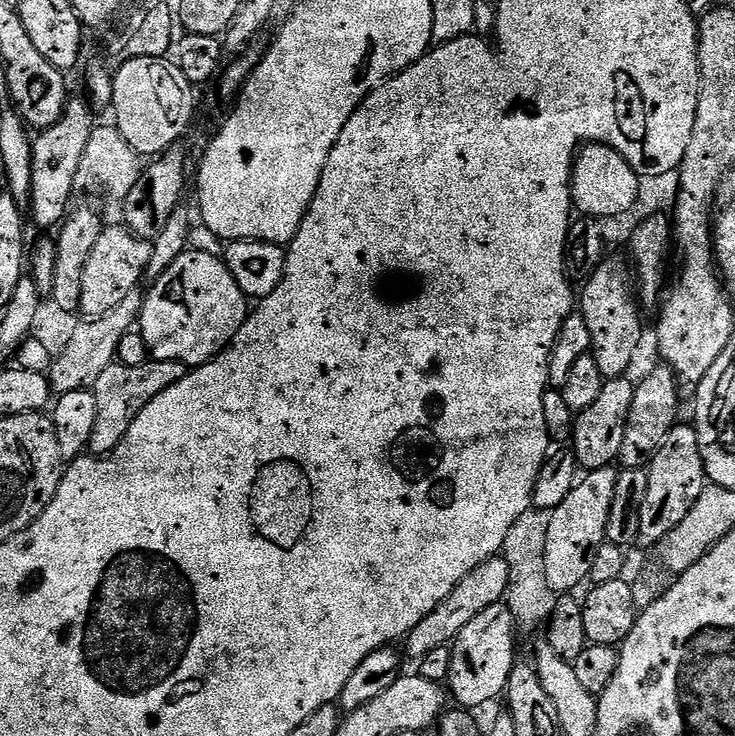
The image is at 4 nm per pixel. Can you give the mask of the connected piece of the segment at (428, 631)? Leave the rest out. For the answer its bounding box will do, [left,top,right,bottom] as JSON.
[407,558,510,658]

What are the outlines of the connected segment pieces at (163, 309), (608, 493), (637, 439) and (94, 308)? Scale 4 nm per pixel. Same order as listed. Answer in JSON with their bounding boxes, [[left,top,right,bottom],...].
[[138,250,250,366],[546,467,618,594],[618,366,682,469],[80,226,153,318]]

